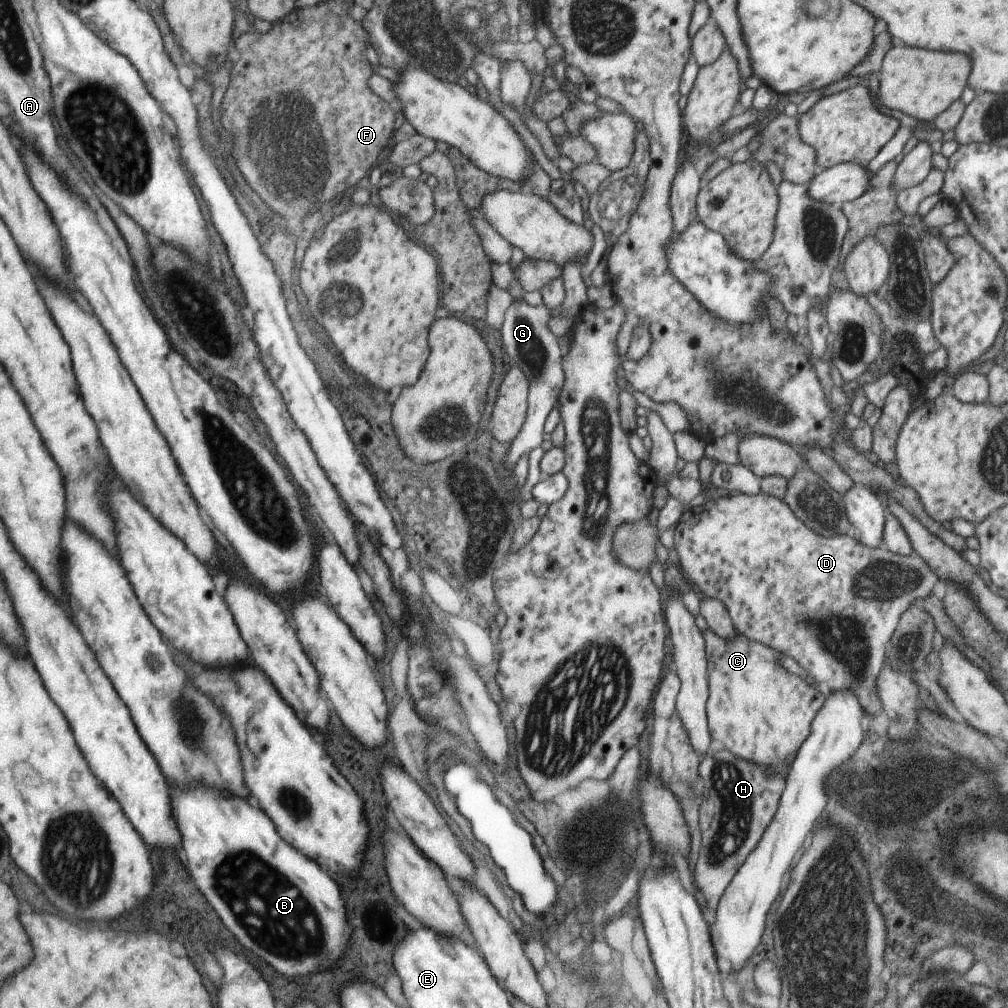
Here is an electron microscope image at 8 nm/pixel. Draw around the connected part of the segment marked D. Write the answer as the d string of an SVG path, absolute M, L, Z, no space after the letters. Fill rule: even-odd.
M762 492L756 495L744 493L737 496L733 494L719 495L699 507L687 509L678 519L674 536L680 569L689 579L695 591L702 592L705 598L714 598L714 600L720 600L726 605L733 625L739 634L744 634L750 640L772 647L780 654L792 656L808 672L811 683L825 691L844 692L844 690L850 690L850 692L854 692L856 698L860 700L860 706L862 706L864 713L868 714L868 706L872 704L870 700L872 700L872 696L877 694L876 678L878 678L880 670L884 670L884 666L889 664L888 646L892 637L895 636L895 630L899 628L900 617L903 616L904 612L908 612L912 606L916 606L916 602L928 602L928 598L942 597L945 580L942 580L932 568L928 568L924 558L920 558L914 551L910 553L910 556L903 557L889 550L869 548L851 534L818 536L792 514L794 512L790 510L784 499Z

